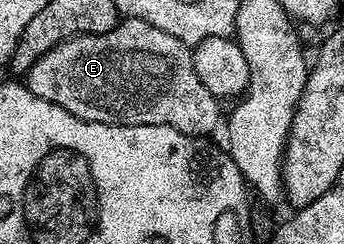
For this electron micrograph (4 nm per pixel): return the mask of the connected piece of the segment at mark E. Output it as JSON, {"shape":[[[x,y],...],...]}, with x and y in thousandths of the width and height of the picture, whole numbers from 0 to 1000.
{"shape":[[[358,74],[343,107],[305,139],[233,139],[209,164],[180,164],[154,189],[154,205],[108,238],[73,303],[73,340],[108,402],[131,402],[131,418],[154,418],[238,492],[297,508],[491,516],[558,566],[602,566],[634,508],[640,520],[640,414],[573,311],[555,221],[558,201],[503,156],[503,139],[480,139],[480,123],[433,107],[433,90]]]}

